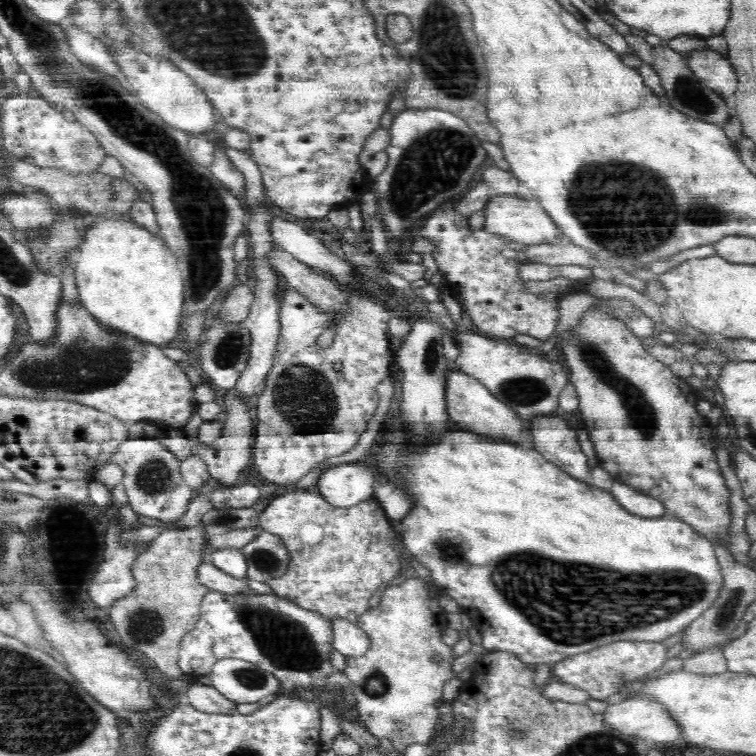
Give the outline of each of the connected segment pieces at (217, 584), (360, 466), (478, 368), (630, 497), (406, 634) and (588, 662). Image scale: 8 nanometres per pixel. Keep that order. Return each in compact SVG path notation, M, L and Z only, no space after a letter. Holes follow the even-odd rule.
M202 562L197 571L197 579L200 584L209 588L210 591L222 594L246 594L253 592L248 586L248 578L239 579L216 569L214 565Z
M369 458L330 467L319 476L318 495L338 508L349 508L373 496L374 473Z
M460 332L455 342L459 345L459 355L454 364L459 370L479 380L498 400L513 408L520 419L528 422L538 415L554 414L560 393L569 383L569 371L562 365L532 354L530 349L517 343L490 340L474 332Z
M614 481L611 487L614 499L631 514L646 518L666 516L666 508L660 501L640 493L634 488Z
M419 577L401 578L383 589L374 607L358 616L357 621L357 626L370 639L369 647L363 655L345 657L344 674L352 682L351 694L356 701L358 720L377 738L388 738L398 753L403 755L406 745L415 742L424 745L430 740L438 719L436 702L440 702L442 688L448 680L456 678L452 670L452 647L441 640L442 628L447 628L449 623L447 613L440 607L438 598L430 596L427 584ZM437 655L441 656L439 663L433 661Z
M622 640L606 644L590 652L572 655L552 664L551 676L560 681L578 687L594 699L606 699L610 694L621 690L622 684L634 678L640 678L660 669L668 661L666 653L669 648L660 642L642 642L640 640Z

